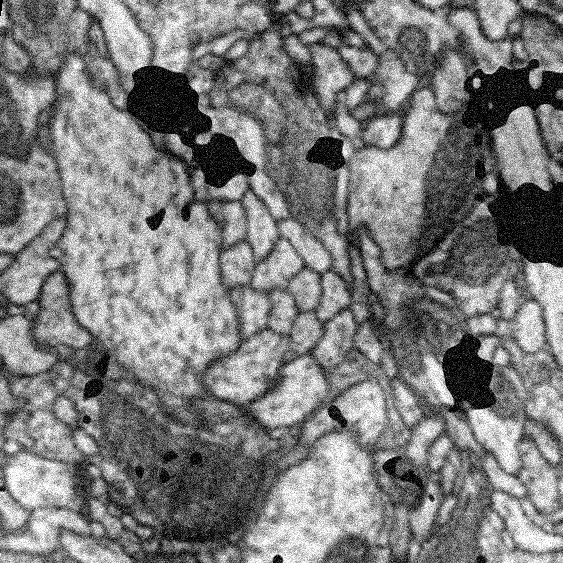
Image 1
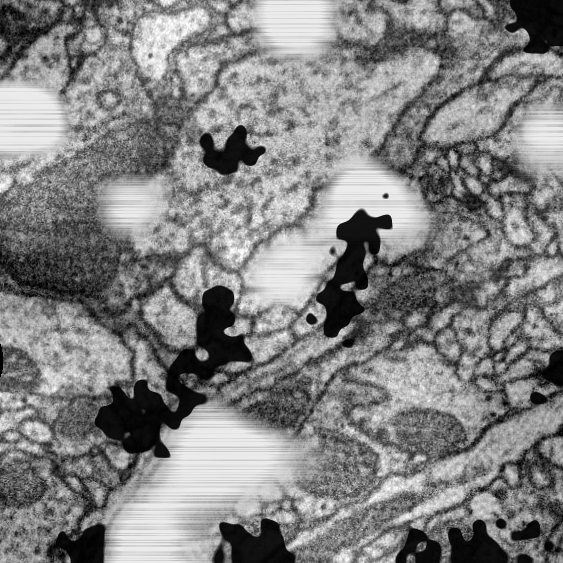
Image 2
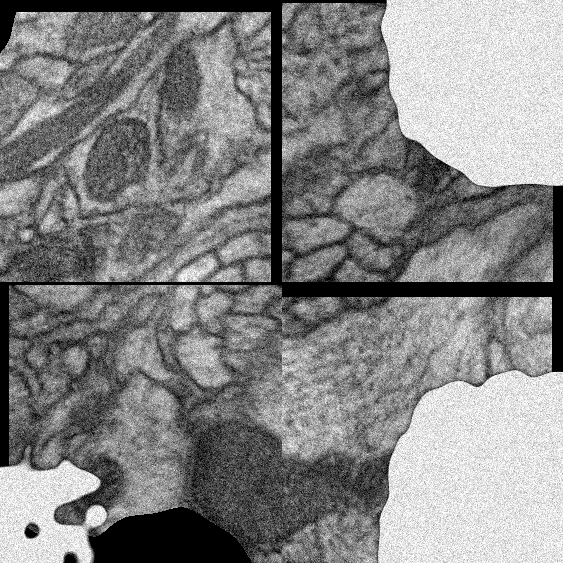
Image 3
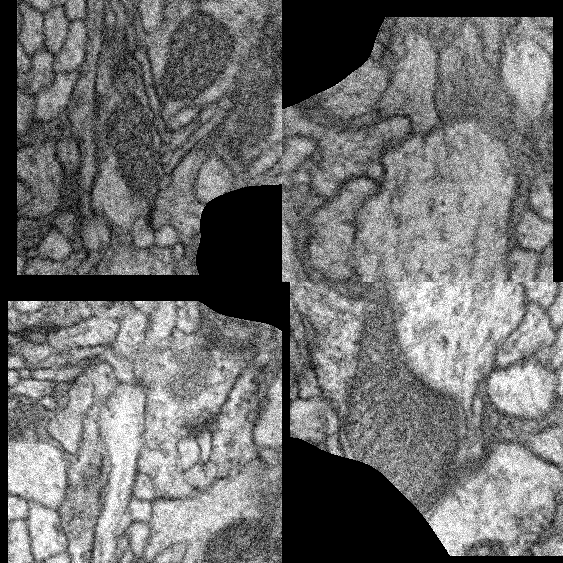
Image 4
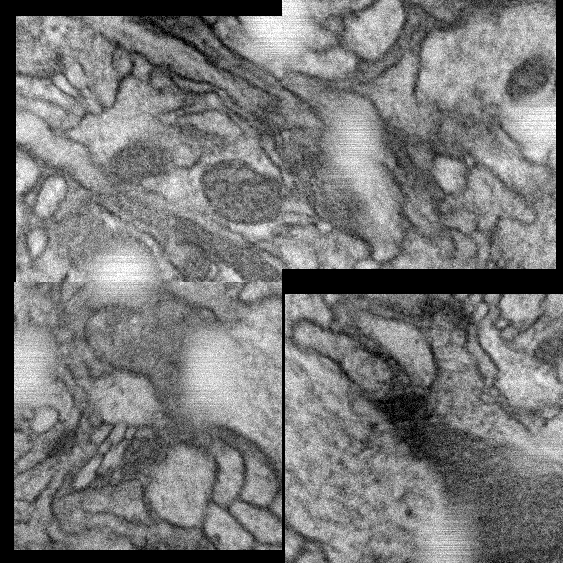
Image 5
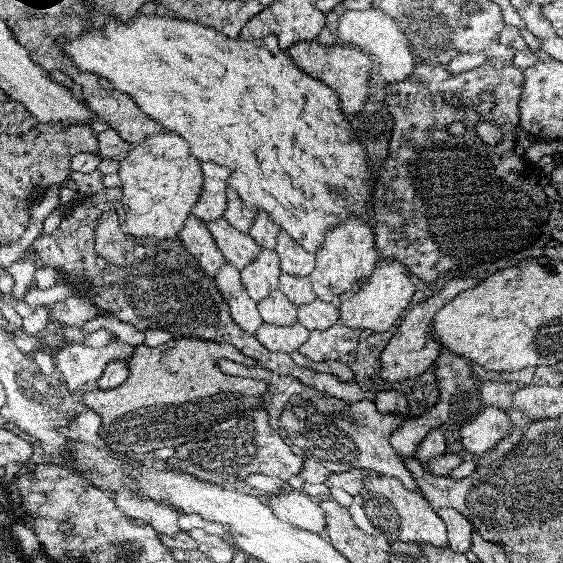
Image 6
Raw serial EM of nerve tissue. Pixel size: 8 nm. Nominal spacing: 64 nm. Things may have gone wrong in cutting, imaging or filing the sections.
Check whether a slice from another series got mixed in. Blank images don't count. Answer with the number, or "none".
none

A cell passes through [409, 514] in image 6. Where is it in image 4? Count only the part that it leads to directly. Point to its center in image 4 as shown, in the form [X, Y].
[126, 181]

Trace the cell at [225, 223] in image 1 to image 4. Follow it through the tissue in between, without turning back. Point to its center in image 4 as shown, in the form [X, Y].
[534, 234]

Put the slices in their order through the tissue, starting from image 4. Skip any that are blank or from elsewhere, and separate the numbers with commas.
4, 5, 3, 2, 1, 6

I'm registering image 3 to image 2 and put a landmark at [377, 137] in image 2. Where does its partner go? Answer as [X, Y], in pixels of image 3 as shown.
[447, 241]

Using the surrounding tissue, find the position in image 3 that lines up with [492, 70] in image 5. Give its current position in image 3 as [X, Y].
[123, 446]

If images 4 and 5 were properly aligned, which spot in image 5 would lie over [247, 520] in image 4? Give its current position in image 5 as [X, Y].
[106, 161]

